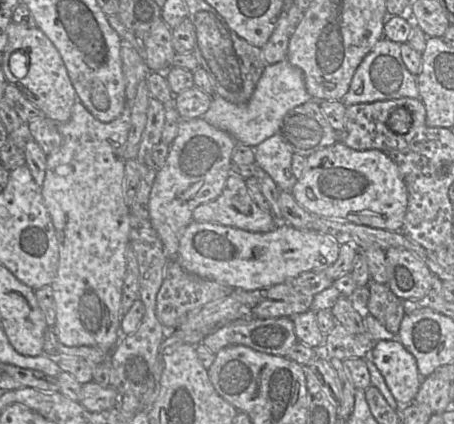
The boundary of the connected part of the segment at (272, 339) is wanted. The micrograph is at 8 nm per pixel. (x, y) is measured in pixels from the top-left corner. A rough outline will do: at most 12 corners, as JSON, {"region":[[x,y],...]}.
{"region":[[292,317],[241,318],[207,335],[229,345],[287,356],[298,341]]}

